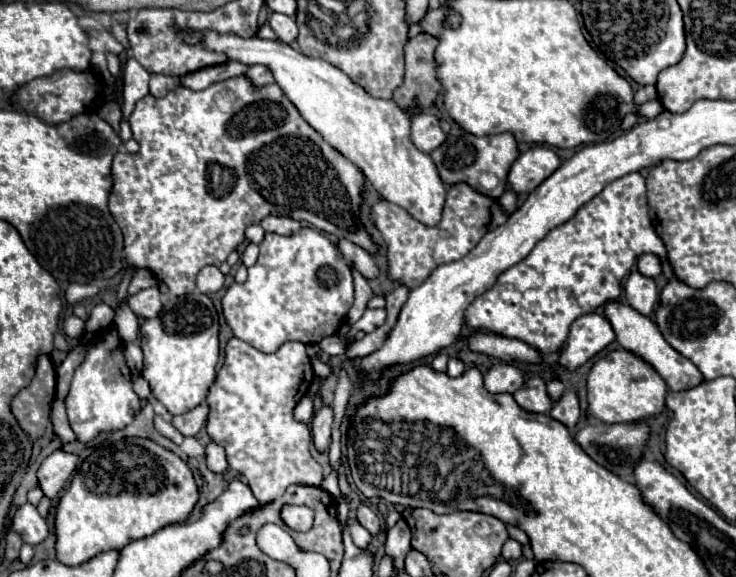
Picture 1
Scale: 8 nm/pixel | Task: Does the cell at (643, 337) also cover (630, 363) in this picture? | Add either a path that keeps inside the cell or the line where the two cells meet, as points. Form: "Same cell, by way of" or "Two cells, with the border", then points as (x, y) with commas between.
Two cells, with the border (619, 346), (634, 352), (634, 354), (641, 356), (648, 364), (651, 364), (656, 369), (656, 372), (666, 381), (669, 391)

